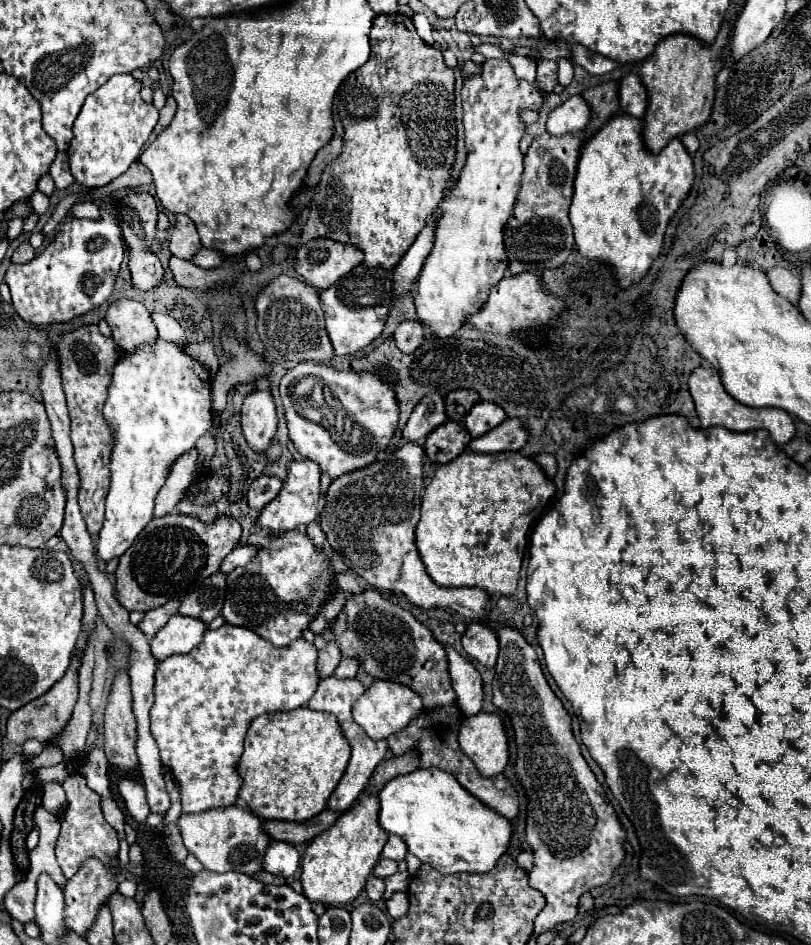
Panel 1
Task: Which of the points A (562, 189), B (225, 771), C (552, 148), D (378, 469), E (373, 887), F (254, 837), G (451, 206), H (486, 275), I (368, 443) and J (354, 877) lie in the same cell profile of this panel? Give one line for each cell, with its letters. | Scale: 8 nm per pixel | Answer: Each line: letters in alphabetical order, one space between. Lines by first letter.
A C
B
D
E
F
G H
I
J

